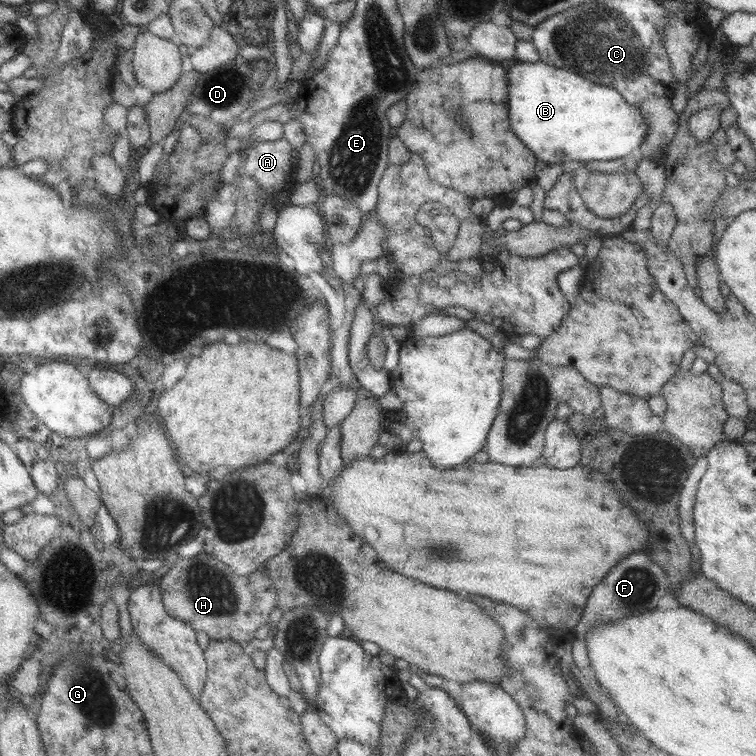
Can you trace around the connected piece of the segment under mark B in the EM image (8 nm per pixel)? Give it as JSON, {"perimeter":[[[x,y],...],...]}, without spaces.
{"perimeter":[[[513,60],[509,64],[506,64],[506,80],[509,84],[507,108],[510,129],[525,147],[535,154],[535,159],[540,164],[561,163],[570,166],[574,163],[585,164],[587,161],[615,160],[637,153],[646,133],[644,116],[641,116],[639,109],[630,108],[615,89],[595,86],[593,82],[587,82],[577,74],[565,72],[555,66],[547,66],[541,61],[532,63]]]}

